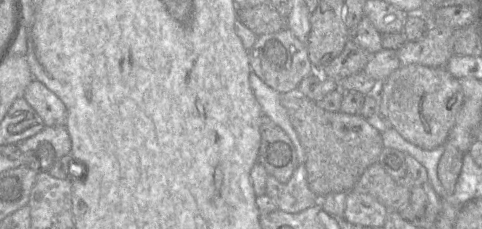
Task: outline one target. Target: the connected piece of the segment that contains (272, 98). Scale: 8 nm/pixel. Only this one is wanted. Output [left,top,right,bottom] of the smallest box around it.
[249,71,305,164]

